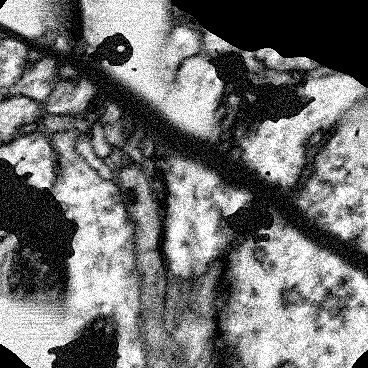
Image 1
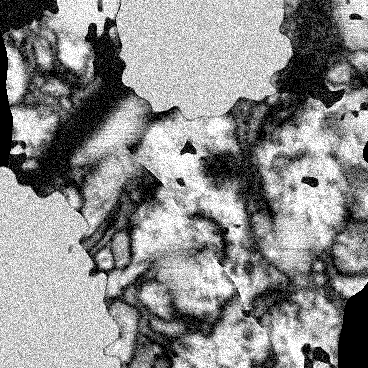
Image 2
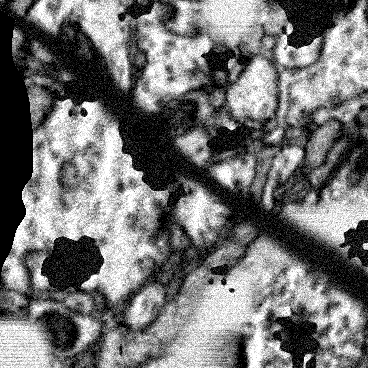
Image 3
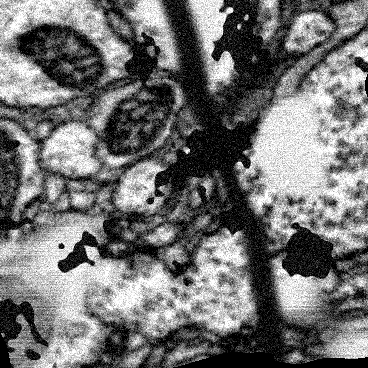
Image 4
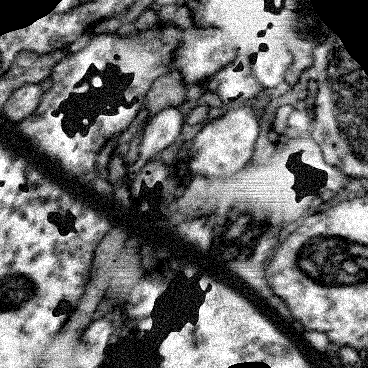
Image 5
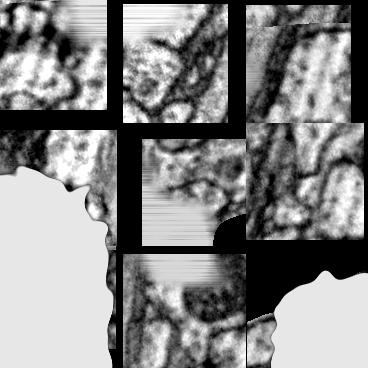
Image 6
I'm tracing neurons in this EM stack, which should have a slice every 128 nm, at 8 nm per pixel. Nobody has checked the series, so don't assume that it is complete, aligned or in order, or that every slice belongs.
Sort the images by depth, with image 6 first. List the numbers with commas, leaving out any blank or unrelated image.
6, 2, 1, 3, 5, 4

